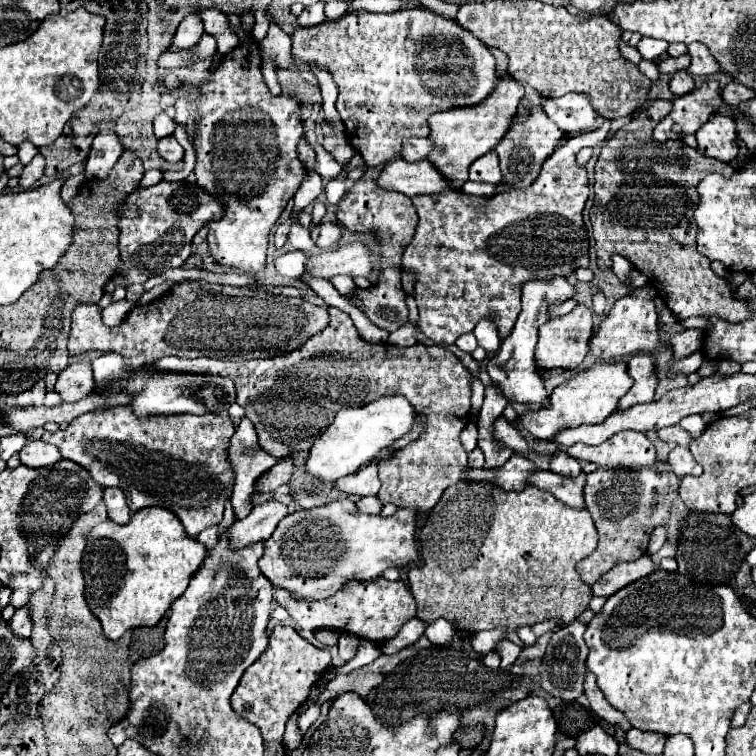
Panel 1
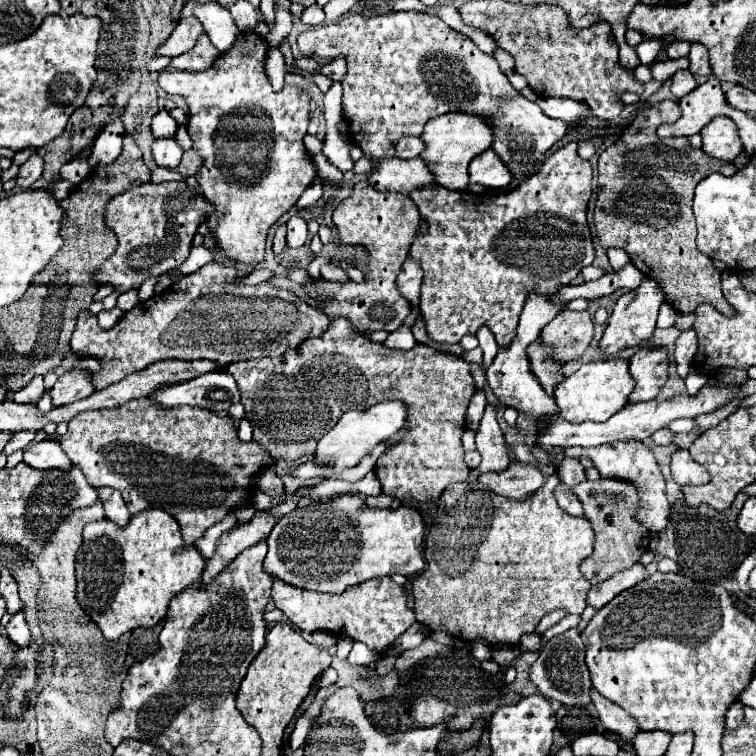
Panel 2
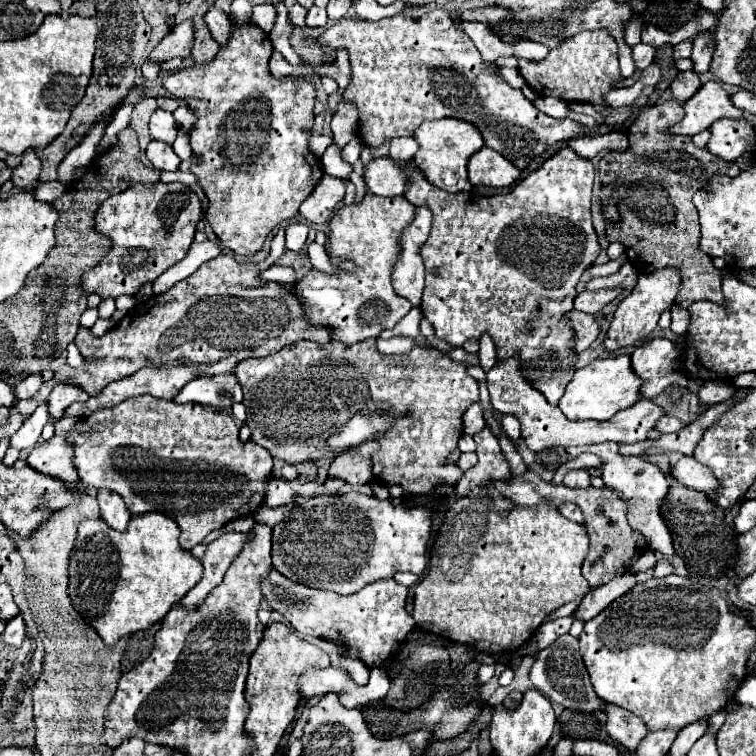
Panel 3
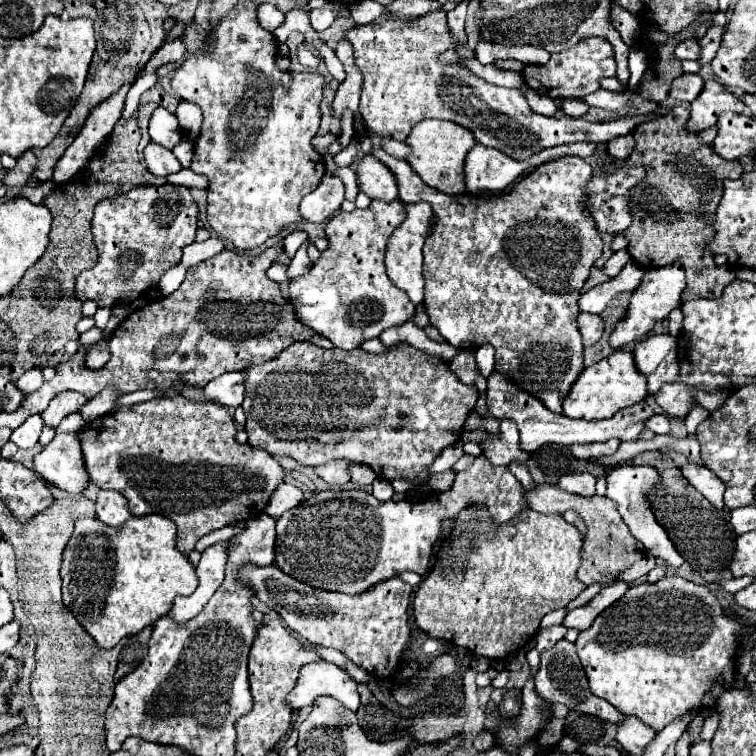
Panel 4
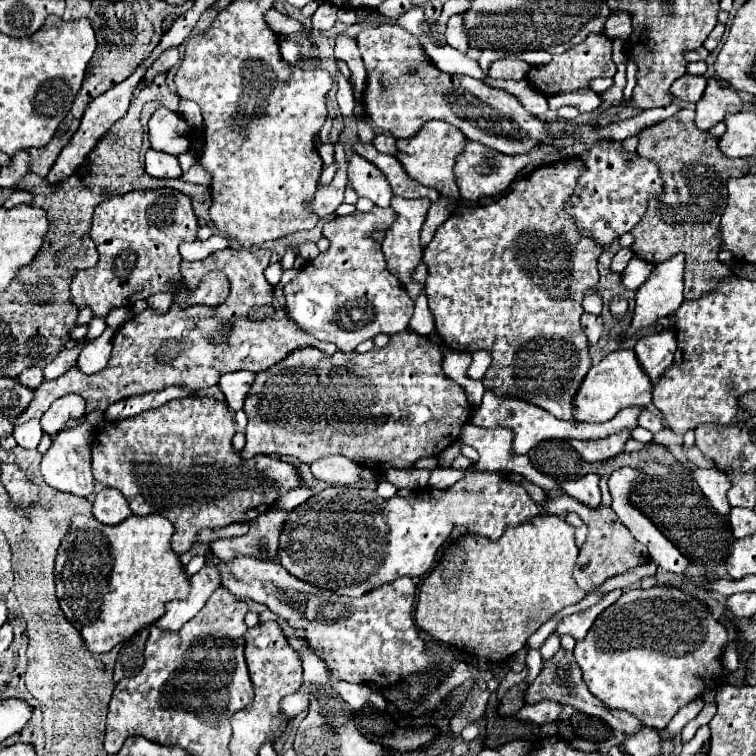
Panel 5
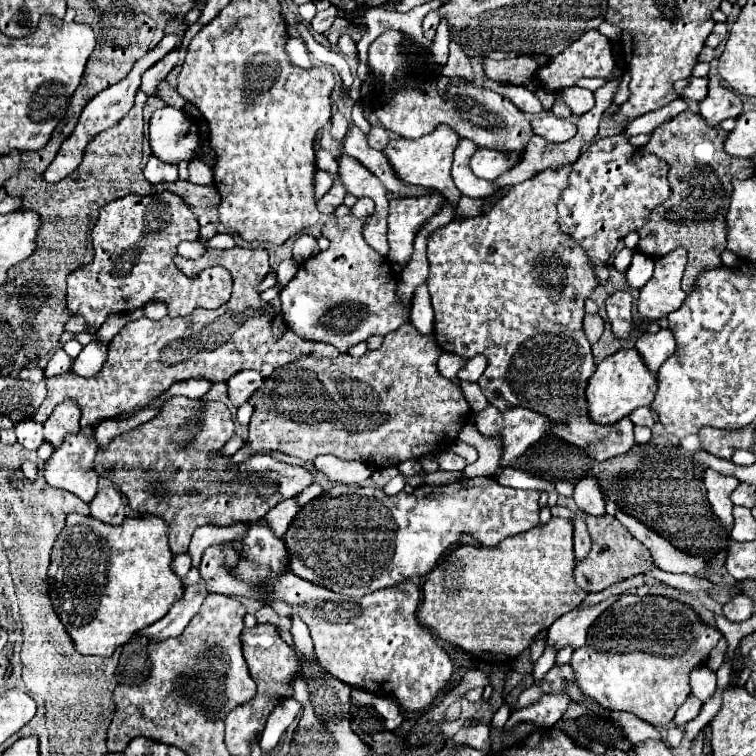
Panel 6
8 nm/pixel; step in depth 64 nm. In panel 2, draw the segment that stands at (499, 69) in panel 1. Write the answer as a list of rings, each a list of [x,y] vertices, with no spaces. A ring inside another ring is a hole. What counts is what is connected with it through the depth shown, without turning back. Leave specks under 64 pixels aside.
[[[498,48],[494,52],[493,56],[496,59],[496,61],[498,62],[499,67],[503,73],[505,73],[507,70],[513,68],[514,60],[508,52]]]

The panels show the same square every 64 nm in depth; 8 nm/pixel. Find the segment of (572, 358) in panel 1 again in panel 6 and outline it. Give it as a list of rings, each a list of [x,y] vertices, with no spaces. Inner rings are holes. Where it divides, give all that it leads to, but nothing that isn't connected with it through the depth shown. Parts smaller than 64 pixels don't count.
[[[586,314],[584,316],[584,334],[590,340],[590,344],[594,344],[594,342],[600,340],[602,330],[604,330],[604,322],[602,322],[602,318],[598,314],[594,314],[594,316]]]

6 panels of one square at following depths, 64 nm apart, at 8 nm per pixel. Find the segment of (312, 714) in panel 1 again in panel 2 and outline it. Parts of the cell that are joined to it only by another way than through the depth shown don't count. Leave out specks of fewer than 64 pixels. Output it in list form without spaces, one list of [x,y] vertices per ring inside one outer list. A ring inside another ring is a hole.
[[[302,714],[302,716],[296,720],[296,726],[294,726],[292,738],[290,738],[290,748],[292,748],[292,750],[296,750],[298,746],[302,746],[306,734],[308,734],[310,728],[312,728],[312,722],[314,722],[314,716],[306,716],[306,714]]]

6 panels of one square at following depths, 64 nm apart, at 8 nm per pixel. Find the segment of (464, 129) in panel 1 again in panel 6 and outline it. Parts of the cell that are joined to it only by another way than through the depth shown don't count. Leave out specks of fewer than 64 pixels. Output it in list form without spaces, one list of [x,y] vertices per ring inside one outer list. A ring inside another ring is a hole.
[[[438,126],[430,134],[424,134],[416,140],[406,140],[406,138],[392,138],[384,154],[388,156],[394,172],[408,184],[418,184],[418,186],[430,186],[436,192],[440,192],[446,200],[452,204],[458,202],[460,192],[454,188],[450,168],[452,168],[452,154],[458,148],[458,140],[462,140],[458,134],[452,132],[452,128]]]

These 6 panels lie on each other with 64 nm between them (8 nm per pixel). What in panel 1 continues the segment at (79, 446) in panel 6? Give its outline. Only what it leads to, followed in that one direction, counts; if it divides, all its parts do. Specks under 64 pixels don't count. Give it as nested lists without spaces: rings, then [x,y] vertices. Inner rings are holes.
[[[28,440],[28,444],[18,452],[18,456],[24,466],[32,466],[32,468],[50,466],[56,460],[62,460],[58,448],[54,448],[52,444],[44,444],[42,440]]]

